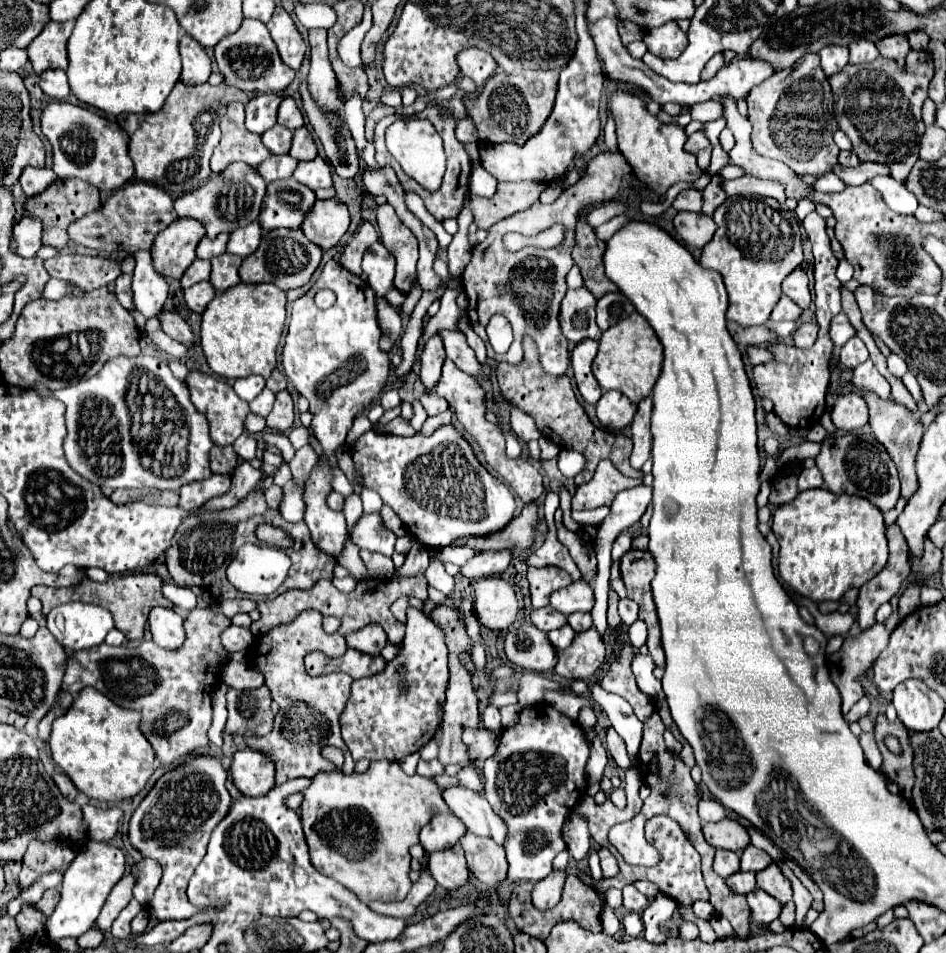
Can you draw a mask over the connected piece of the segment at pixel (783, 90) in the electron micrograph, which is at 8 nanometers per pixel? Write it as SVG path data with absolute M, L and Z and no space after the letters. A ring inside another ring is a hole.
M809 53L801 57L793 67L775 71L773 77L753 87L745 99L749 107L747 119L753 125L751 141L753 141L753 149L759 155L765 155L769 159L779 159L799 175L823 175L837 163L839 149L833 141L833 135L837 131L837 121L833 115L833 93L827 75L819 69L819 55Z

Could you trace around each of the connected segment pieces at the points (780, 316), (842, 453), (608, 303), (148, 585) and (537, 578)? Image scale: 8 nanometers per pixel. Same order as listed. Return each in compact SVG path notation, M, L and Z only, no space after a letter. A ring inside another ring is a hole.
M783 295L783 297L779 299L779 303L775 305L775 309L773 309L773 313L771 313L771 319L773 319L773 321L797 321L801 313L803 313L803 311L799 309L799 305L793 303L789 297Z
M845 433L835 437L825 437L821 443L821 451L815 457L815 463L823 475L825 487L833 493L849 493L869 499L883 513L893 509L899 499L899 477L897 467L885 447L877 441L873 433Z
M619 291L607 293L597 301L597 325L601 331L605 331L611 325L627 319L633 311L635 307L629 303L629 299L623 293Z
M135 573L135 575L123 575L123 577L111 577L105 583L97 583L91 579L83 579L79 585L75 587L67 587L67 589L55 589L55 587L45 587L45 585L37 585L31 589L31 595L41 599L43 603L43 613L47 615L51 609L55 609L57 605L69 603L69 601L81 601L81 603L93 603L93 605L101 605L105 609L109 609L113 613L115 619L115 627L127 637L127 639L141 639L143 631L145 631L145 623L147 623L147 615L155 605L163 605L163 607L173 607L171 601L167 601L161 593L161 579L155 575L143 575L143 573Z
M529 567L527 581L529 581L529 589L531 589L533 607L545 607L545 605L549 605L549 595L555 589L569 585L571 577L569 577L569 573L565 573L563 569L557 569L557 567L541 567L541 569Z

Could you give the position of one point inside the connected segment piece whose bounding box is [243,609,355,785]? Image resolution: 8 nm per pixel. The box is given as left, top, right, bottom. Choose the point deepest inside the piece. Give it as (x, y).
(309, 707)

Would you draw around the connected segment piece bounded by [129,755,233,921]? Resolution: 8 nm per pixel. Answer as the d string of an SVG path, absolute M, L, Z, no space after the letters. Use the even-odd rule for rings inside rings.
M191 755L183 765L167 771L157 779L153 789L135 809L129 821L129 841L143 855L157 859L163 865L163 879L155 889L149 903L149 913L157 921L187 919L197 909L189 905L185 889L191 871L199 865L205 855L213 829L227 817L231 809L231 795L225 787L227 769L213 755ZM181 827L200 827L202 835L191 835Z

